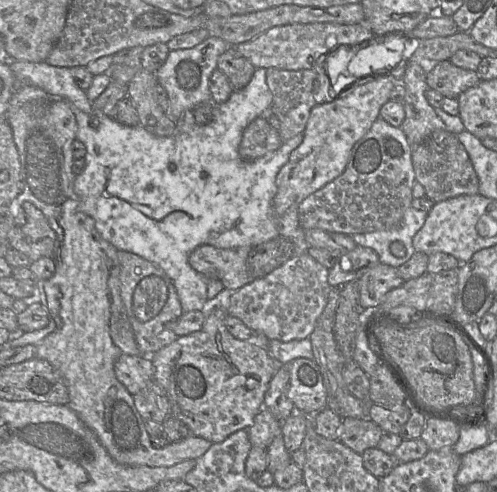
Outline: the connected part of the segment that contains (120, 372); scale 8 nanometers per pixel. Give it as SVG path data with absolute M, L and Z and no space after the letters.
M122 355L115 363L115 375L135 395L154 379L154 366L149 356Z

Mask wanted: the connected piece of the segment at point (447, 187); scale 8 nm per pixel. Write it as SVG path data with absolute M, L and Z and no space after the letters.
M446 130L431 133L422 143L412 148L412 165L416 181L425 189L425 195L434 203L441 202L461 195L475 195L479 193L479 180L473 168L470 157L457 134Z

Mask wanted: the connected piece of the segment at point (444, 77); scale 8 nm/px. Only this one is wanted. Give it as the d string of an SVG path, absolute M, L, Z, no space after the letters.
M443 60L427 73L426 81L428 88L438 91L444 97L457 98L481 80L476 71L457 67L450 60Z

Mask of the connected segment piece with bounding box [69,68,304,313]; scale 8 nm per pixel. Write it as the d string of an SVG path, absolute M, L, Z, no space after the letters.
M256 68L253 77L249 84L238 91L233 91L228 100L221 104L216 104L213 109L212 120L206 125L195 124L190 133L175 133L169 137L159 137L149 133L140 125L130 127L122 125L101 111L94 111L92 114L99 118L98 127L91 127L89 124L90 114L87 114L69 102L71 110L75 114L77 121L76 139L82 142L86 147L85 168L83 172L76 175L74 178L74 192L79 198L79 210L93 218L95 228L101 237L113 245L118 251L134 253L146 261L151 262L162 269L172 281L178 294L183 313L192 310L207 311L210 306L210 301L207 298L208 278L203 274L195 271L188 262L189 254L201 245L210 245L216 248L232 249L242 246L256 247L269 240L283 238L297 238L304 236L304 233L299 225L298 208L289 209L285 214L279 216L274 212L273 200L277 193L276 177L280 169L289 160L290 154L303 141L303 133L298 134L291 139L283 142L281 146L265 156L254 161L243 160L239 154L239 146L242 139L244 129L255 118L266 116L272 106L272 94L266 82L266 69Z

